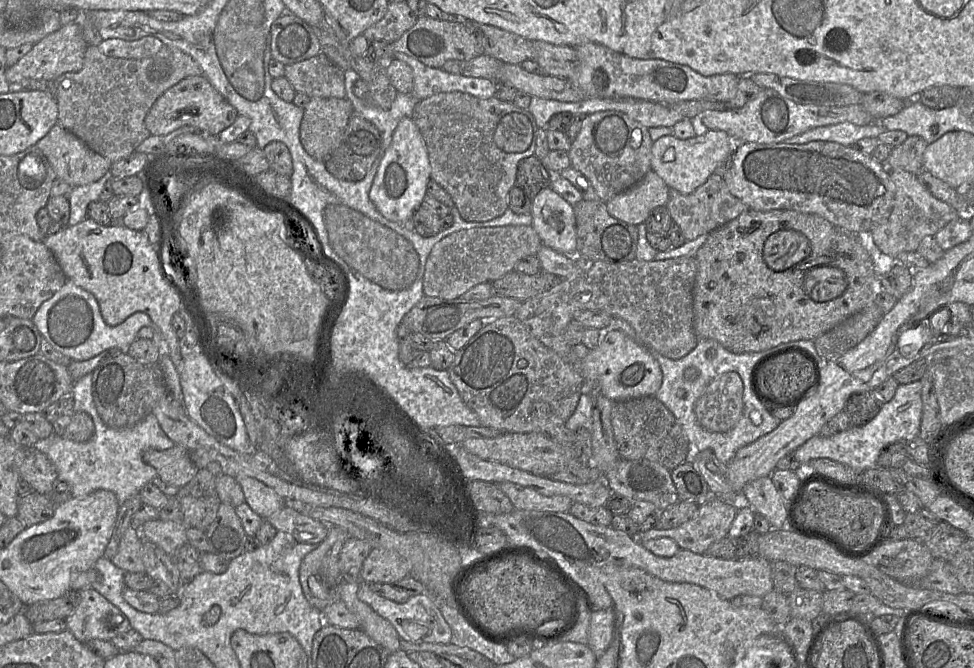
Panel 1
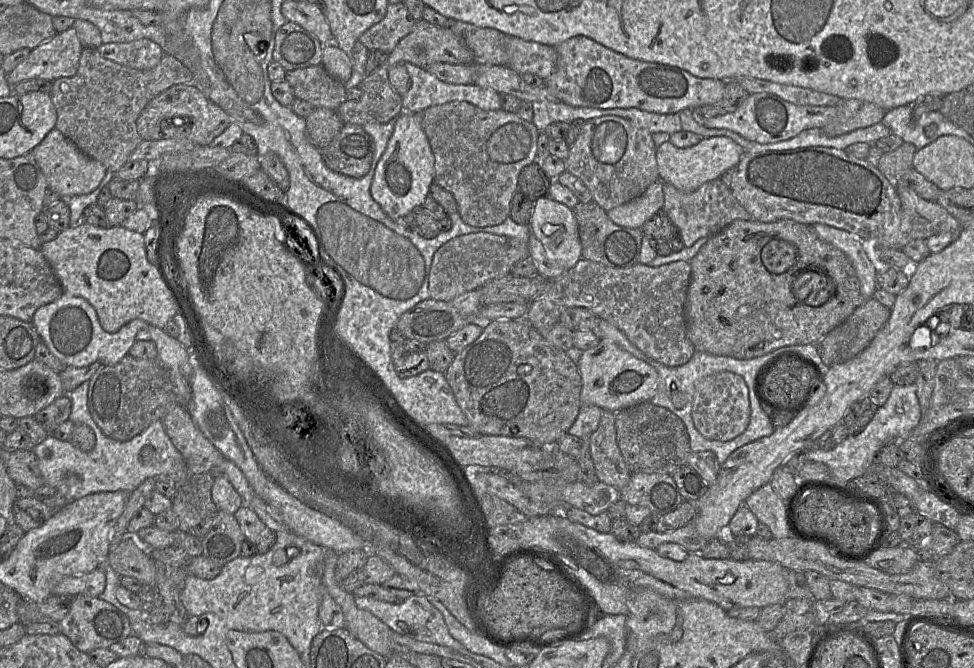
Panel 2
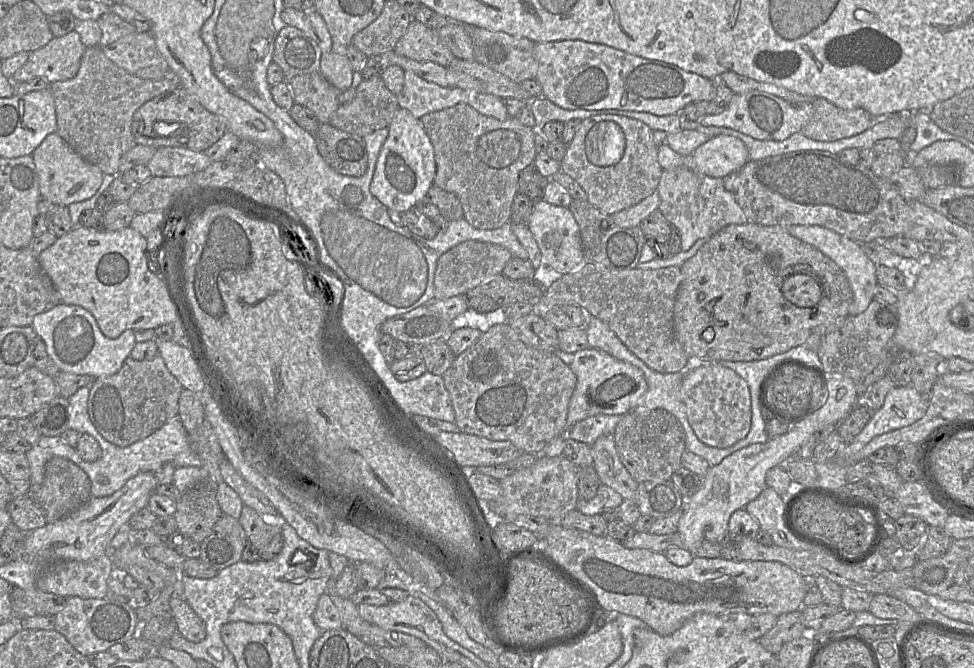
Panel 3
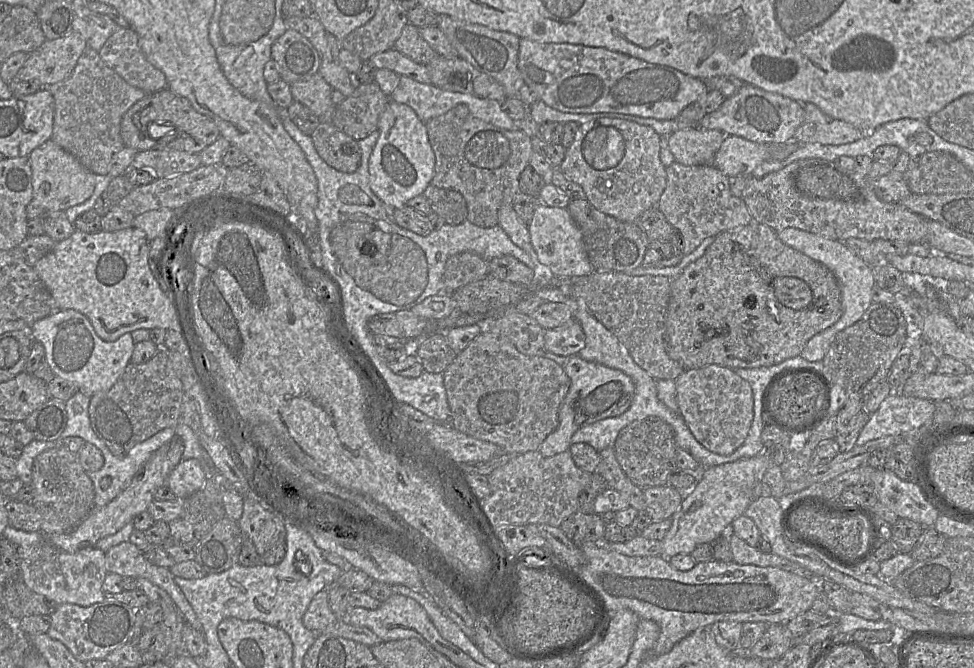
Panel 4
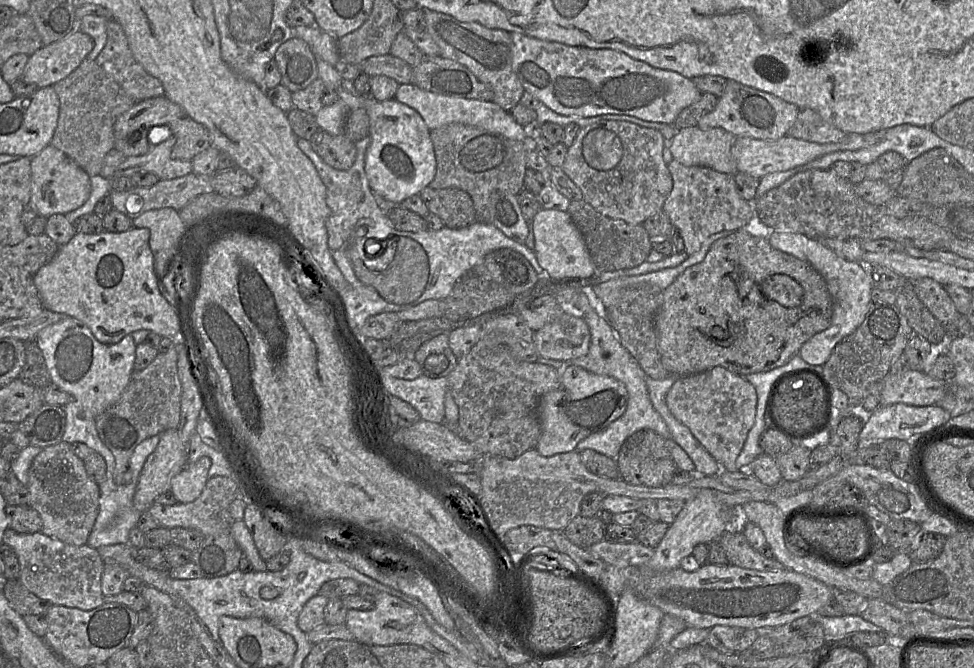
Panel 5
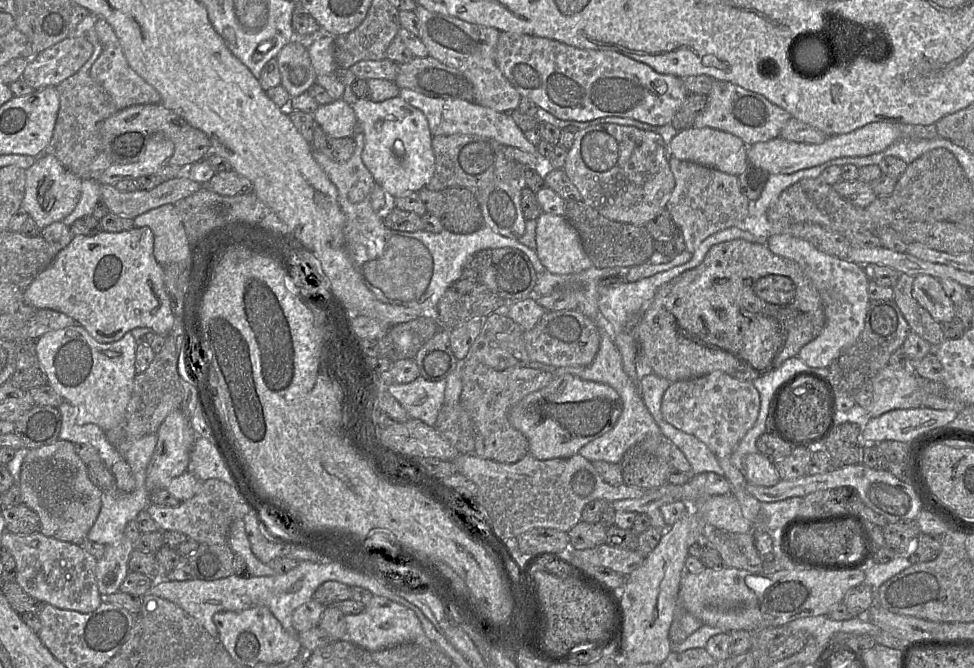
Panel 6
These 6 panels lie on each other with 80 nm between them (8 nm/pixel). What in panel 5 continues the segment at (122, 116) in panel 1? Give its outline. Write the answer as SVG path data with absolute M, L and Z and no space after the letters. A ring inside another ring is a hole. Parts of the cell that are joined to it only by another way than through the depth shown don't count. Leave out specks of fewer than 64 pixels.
M84 60L69 76L53 85L59 98L59 117L51 140L52 146L62 151L90 177L99 175L105 156L114 149L114 124L123 113L137 102L128 97L118 83L95 60Z

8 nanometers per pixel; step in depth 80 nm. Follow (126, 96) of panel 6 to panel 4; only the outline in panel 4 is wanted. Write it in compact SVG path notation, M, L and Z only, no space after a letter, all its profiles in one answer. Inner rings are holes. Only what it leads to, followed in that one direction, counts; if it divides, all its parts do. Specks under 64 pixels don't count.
M120 27L98 52L109 68L148 95L167 88L164 73L147 61L139 46L138 35L130 27Z

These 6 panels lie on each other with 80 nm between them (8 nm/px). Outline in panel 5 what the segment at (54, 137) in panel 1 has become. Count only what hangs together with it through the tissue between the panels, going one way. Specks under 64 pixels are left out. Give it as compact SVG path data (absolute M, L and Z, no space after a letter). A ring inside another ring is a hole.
M48 145L31 159L31 199L29 205L38 214L48 218L67 214L81 207L91 193L90 176L62 151Z

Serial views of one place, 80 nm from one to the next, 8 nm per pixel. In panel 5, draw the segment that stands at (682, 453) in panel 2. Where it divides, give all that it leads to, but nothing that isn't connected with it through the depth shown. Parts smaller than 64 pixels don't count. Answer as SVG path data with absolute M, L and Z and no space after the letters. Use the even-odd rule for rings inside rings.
M639 430L631 434L622 444L615 460L621 479L629 484L648 487L664 487L671 484L677 468L667 448L666 439L652 430Z

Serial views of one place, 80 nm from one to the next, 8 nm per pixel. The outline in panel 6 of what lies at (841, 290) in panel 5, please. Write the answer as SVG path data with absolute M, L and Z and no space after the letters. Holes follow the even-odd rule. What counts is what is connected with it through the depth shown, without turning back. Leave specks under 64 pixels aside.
M787 234L771 235L767 246L772 253L796 262L818 291L824 308L825 325L814 340L800 349L797 356L809 367L828 368L841 349L852 345L864 329L870 302L869 279L864 267L821 252L809 242Z

